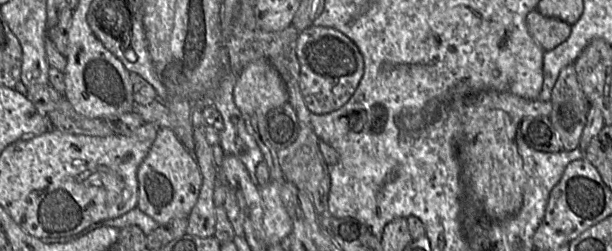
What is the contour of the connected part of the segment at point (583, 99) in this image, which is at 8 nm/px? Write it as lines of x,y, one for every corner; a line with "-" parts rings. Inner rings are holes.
574,63
560,71
549,101
552,104
549,119
563,150
578,148
591,105
578,82

